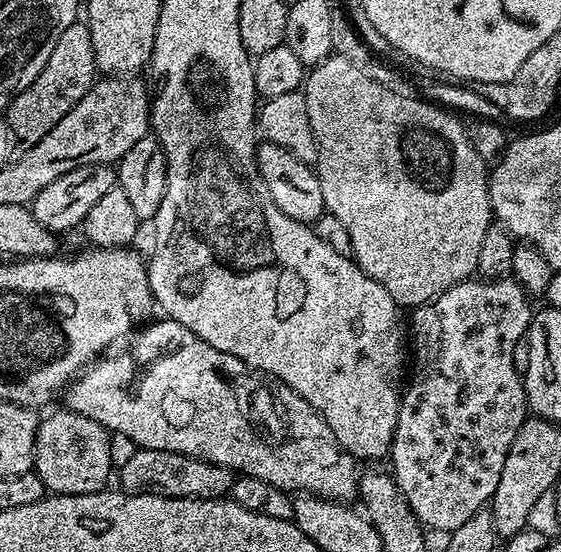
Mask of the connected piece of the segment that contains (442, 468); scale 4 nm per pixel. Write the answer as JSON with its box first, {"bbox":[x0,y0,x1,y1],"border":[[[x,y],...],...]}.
{"bbox":[389,279,533,535],"border":[[[468,279],[459,285],[455,285],[449,291],[436,297],[429,305],[420,305],[414,310],[409,321],[409,341],[415,344],[415,370],[410,370],[409,380],[405,385],[405,392],[402,394],[399,403],[399,418],[395,434],[391,440],[391,452],[389,462],[392,469],[389,469],[394,483],[399,489],[400,495],[407,502],[412,514],[419,521],[419,524],[428,530],[436,529],[442,535],[450,535],[459,527],[469,523],[478,513],[484,512],[485,506],[490,502],[492,495],[497,491],[497,482],[501,479],[501,470],[505,468],[505,455],[509,455],[509,447],[513,447],[513,439],[517,439],[517,431],[521,431],[524,421],[529,416],[527,403],[527,391],[523,387],[523,378],[515,369],[513,363],[513,351],[517,351],[517,343],[524,340],[527,330],[531,327],[533,316],[532,298],[517,284],[514,279],[497,279],[494,281],[481,279]]]}

